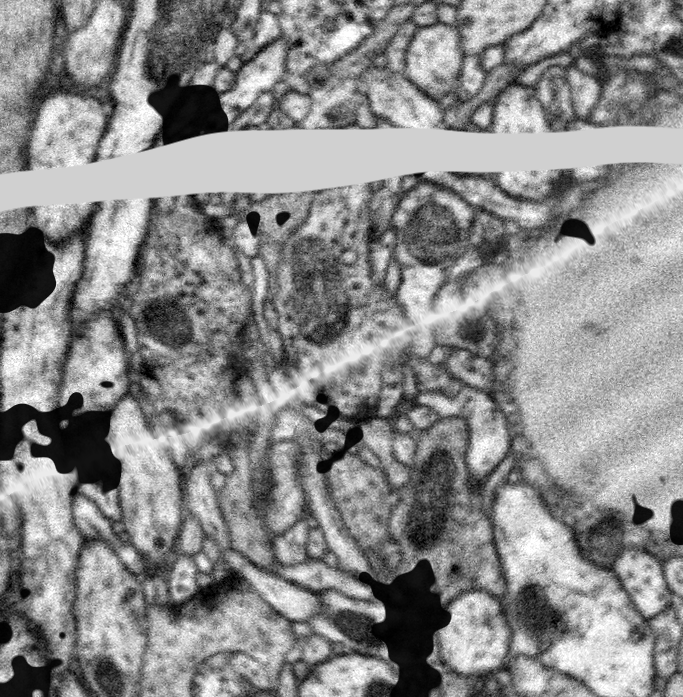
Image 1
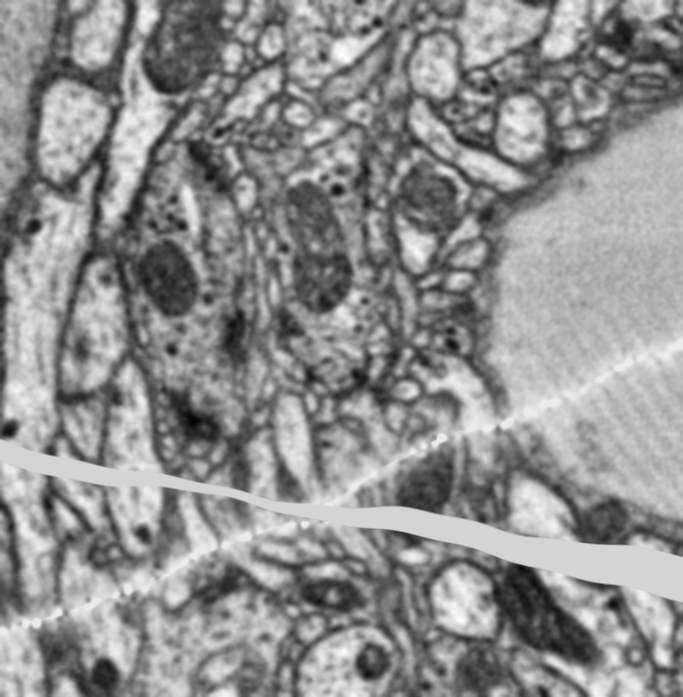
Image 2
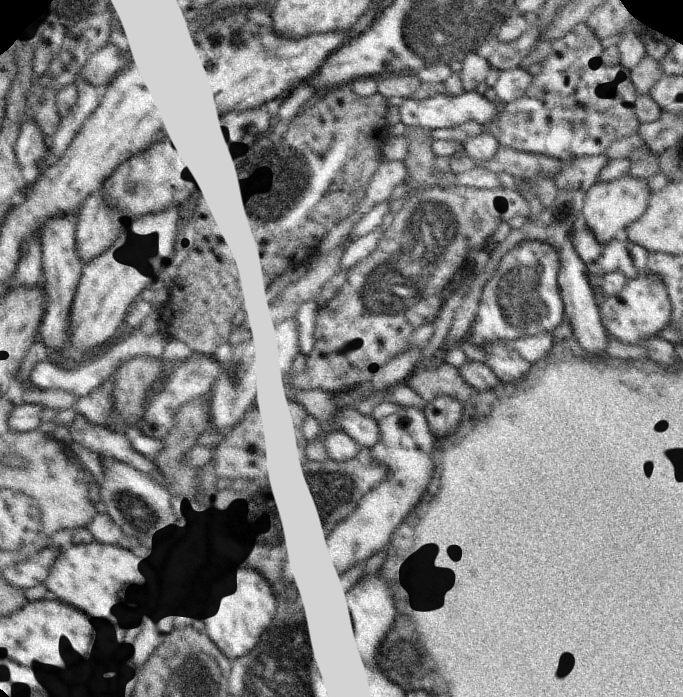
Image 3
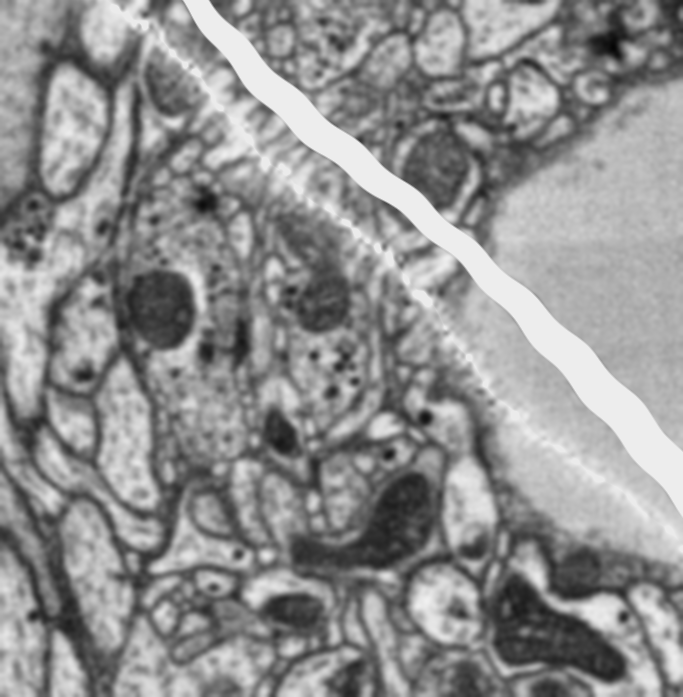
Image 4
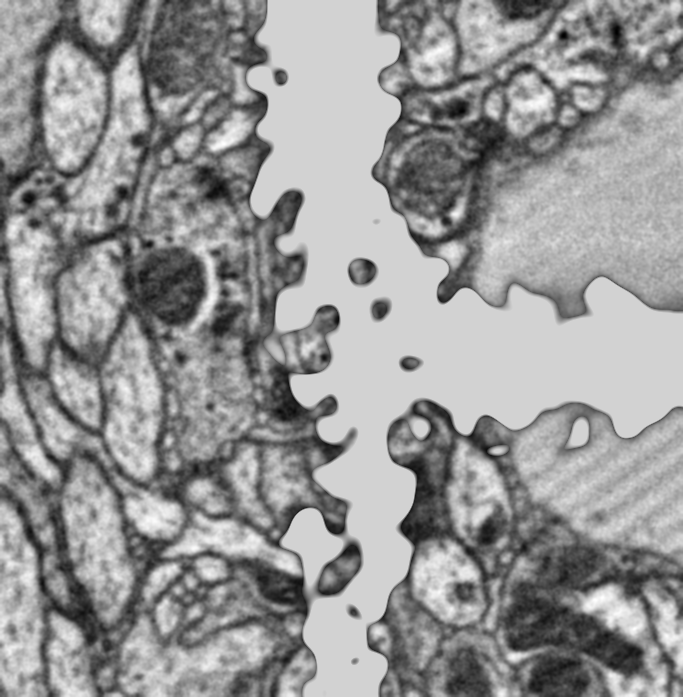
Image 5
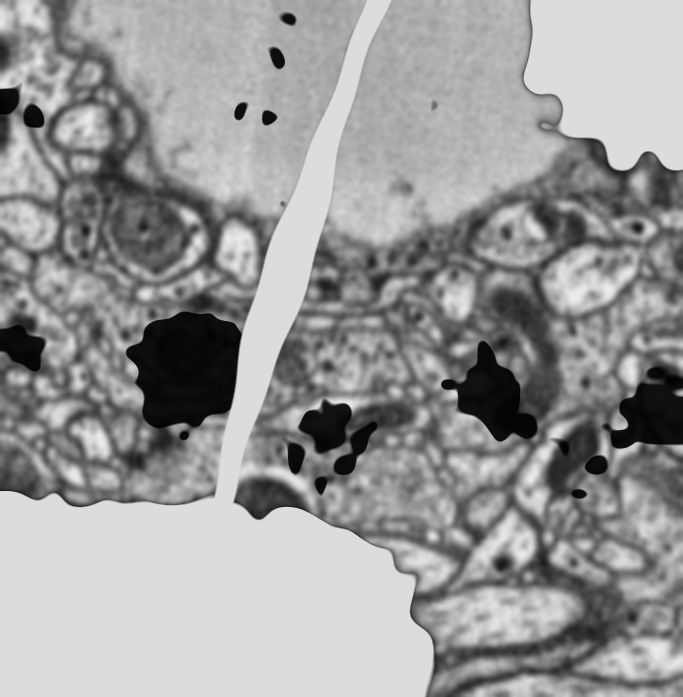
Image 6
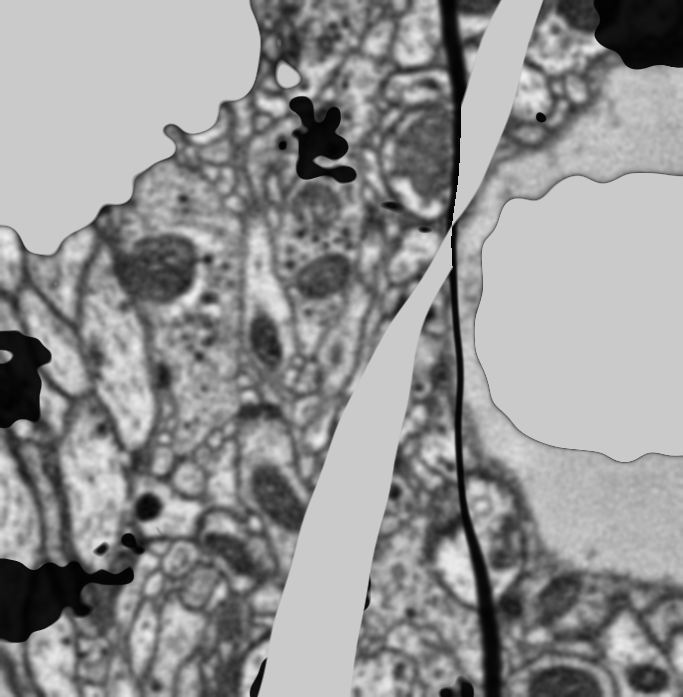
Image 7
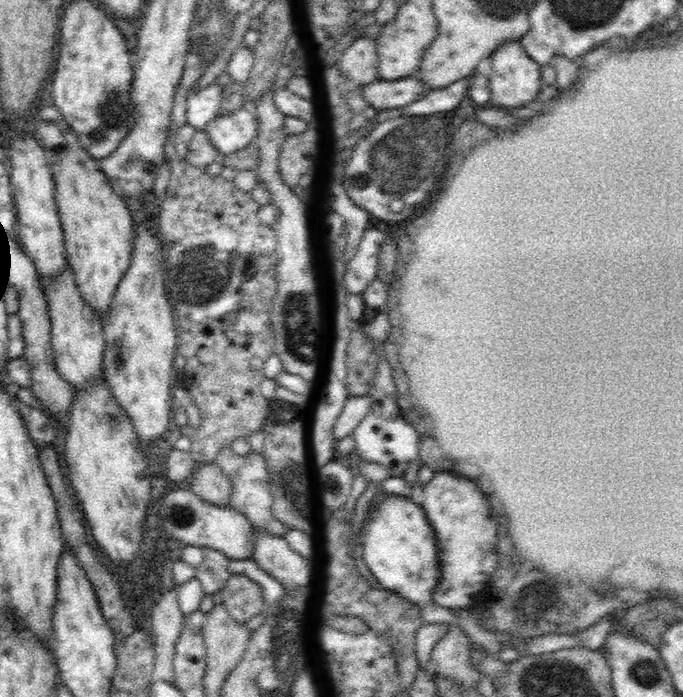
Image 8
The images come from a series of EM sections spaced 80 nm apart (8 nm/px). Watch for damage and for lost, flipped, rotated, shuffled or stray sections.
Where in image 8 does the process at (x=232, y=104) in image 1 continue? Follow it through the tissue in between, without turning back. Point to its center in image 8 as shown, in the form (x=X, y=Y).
(x=233, y=133)

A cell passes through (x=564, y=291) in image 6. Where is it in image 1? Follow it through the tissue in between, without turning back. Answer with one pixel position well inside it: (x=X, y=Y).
(x=475, y=636)

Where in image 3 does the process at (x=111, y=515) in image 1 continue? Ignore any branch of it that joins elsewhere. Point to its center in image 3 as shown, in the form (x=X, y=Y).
(x=61, y=265)

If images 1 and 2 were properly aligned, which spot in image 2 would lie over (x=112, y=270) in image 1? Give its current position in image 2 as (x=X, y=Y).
(x=113, y=225)

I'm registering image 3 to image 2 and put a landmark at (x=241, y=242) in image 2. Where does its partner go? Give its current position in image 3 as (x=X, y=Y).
(x=354, y=208)

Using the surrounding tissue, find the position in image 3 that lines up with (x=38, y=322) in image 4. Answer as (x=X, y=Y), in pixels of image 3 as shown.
(x=141, y=121)

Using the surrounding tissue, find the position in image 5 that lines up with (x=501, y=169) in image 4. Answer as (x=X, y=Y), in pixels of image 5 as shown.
(x=498, y=182)

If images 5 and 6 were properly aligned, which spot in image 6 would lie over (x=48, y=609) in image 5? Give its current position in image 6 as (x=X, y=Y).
(x=588, y=672)

